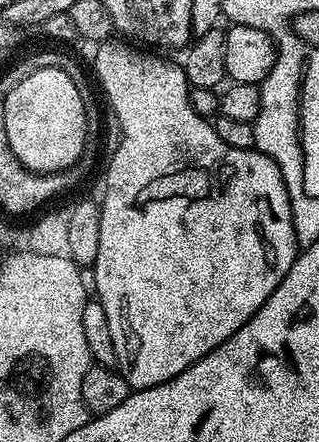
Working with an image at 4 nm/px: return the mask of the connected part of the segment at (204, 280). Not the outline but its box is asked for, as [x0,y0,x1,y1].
[94,39,298,391]

